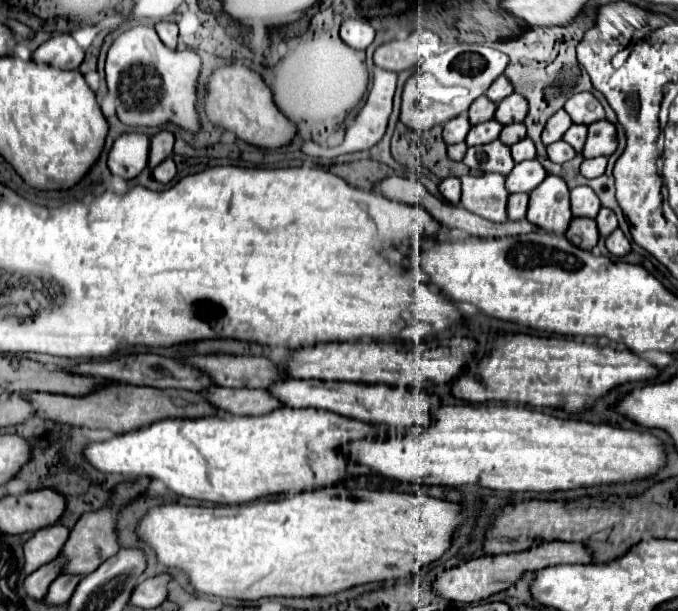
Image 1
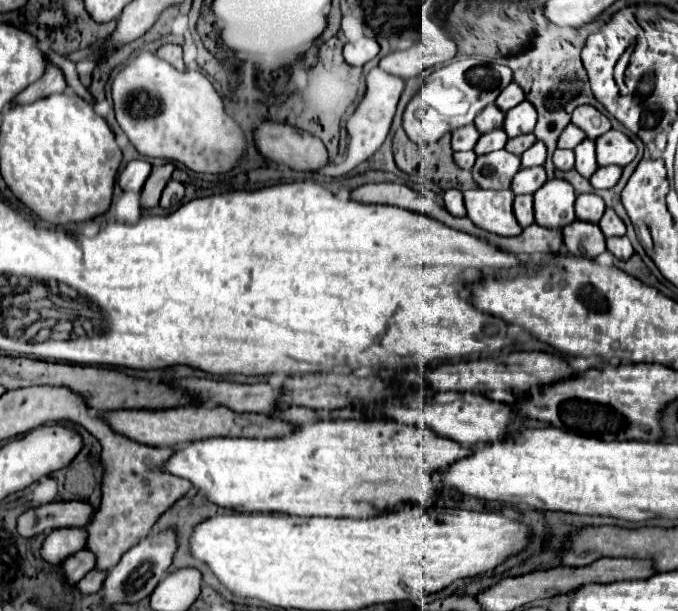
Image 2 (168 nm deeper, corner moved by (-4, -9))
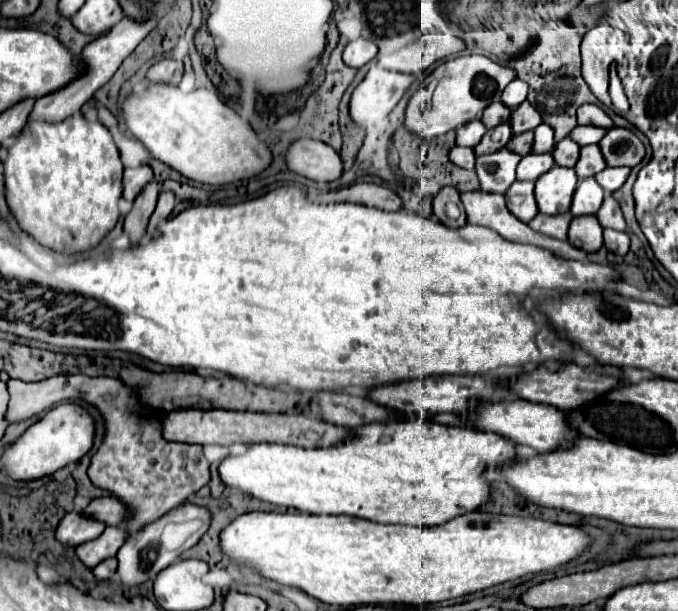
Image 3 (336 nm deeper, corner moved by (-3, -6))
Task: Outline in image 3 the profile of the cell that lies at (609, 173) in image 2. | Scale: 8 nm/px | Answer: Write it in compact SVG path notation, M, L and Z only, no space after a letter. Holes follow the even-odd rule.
M607 166L599 174L595 174L595 180L599 182L599 186L607 194L611 194L611 192L615 192L615 190L619 190L623 186L627 176L629 176L629 168L611 168L611 166Z

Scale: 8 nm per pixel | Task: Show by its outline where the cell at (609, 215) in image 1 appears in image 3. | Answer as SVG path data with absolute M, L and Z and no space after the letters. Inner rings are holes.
M607 196L603 200L603 206L597 212L597 220L603 228L611 228L611 230L619 230L619 232L623 232L627 228L623 214L621 214L621 208L619 208L617 200L611 196Z

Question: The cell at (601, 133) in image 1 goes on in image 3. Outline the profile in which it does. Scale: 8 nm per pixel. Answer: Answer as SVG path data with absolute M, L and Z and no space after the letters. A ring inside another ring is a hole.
M609 128L599 142L607 166L629 166L633 168L645 156L643 142L629 128Z

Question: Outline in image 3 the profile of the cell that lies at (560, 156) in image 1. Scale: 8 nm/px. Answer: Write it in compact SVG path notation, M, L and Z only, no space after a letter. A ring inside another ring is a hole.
M563 138L555 148L553 148L553 158L557 166L573 168L577 158L579 158L579 144L575 144L571 138Z

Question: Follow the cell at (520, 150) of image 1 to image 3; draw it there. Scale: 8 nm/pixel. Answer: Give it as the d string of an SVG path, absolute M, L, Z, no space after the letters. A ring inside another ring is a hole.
M539 124L535 128L535 142L533 142L533 154L545 154L553 150L553 130L547 124Z

